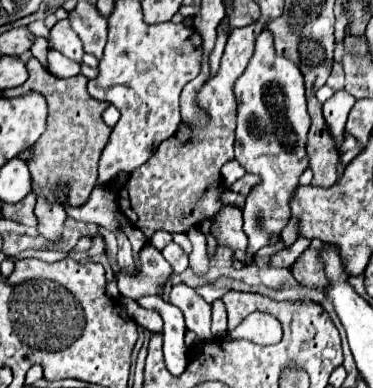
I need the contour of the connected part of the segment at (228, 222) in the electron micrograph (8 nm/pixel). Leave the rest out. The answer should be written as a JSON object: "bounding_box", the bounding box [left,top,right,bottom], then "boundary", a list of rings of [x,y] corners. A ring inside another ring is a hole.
{"bounding_box":[209,204,247,262],"boundary":[[[237,204],[223,206],[221,212],[213,218],[211,232],[209,232],[217,246],[227,246],[235,252],[235,258],[245,262],[245,248],[247,248],[247,236],[243,232],[243,218],[241,208]]]}

